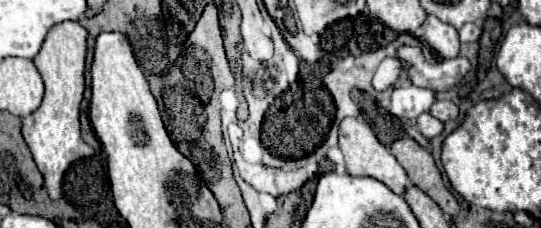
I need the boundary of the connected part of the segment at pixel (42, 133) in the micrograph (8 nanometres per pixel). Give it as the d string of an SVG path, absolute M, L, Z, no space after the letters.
M64 21L64 25L56 25L56 29L50 29L40 53L34 59L34 65L36 65L36 69L40 71L40 75L44 79L46 93L44 93L42 105L34 113L30 113L28 117L22 119L22 135L24 135L24 141L28 143L28 147L32 151L32 157L36 161L36 165L38 165L38 171L44 177L46 189L48 189L52 199L62 197L62 177L68 171L68 167L78 159L92 157L92 155L98 153L96 149L92 149L90 145L86 145L82 141L82 137L80 137L80 121L78 121L78 117L80 117L80 101L82 101L82 93L84 93L84 65L86 65L86 51L88 51L86 39L88 39L88 31L80 23Z

